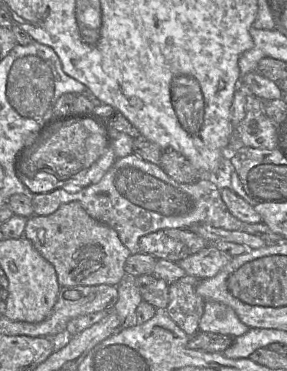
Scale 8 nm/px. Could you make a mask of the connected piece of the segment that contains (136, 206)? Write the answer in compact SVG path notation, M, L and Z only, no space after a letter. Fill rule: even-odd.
M132 153L117 158L96 183L77 189L58 188L47 193L34 194L34 215L50 215L60 205L79 201L94 219L110 226L131 254L140 252L139 239L162 229L184 228L205 223L216 228L242 231L244 223L234 217L221 198L219 184L201 179L192 184L178 183L170 178L159 165L143 160Z

